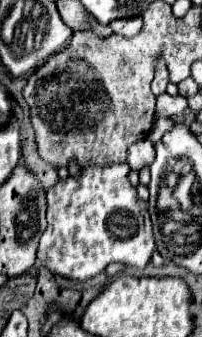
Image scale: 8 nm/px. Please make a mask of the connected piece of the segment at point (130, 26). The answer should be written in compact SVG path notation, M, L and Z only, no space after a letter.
M133 17L133 19L123 19L123 21L113 21L113 23L111 23L111 29L113 29L113 33L131 39L131 37L139 35L139 31L141 31L141 17L137 17L137 19Z

